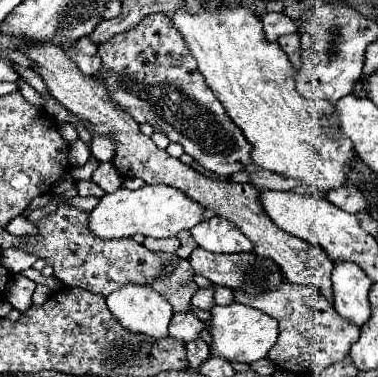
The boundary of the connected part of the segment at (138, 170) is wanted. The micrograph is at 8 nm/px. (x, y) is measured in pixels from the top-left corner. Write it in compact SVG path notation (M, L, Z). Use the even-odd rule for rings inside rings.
M37 44L37 46L27 46L21 50L27 54L35 64L35 72L41 74L45 80L49 94L55 96L67 110L71 110L75 116L87 122L87 130L91 134L105 134L107 138L113 138L117 142L117 150L113 156L113 164L119 170L123 178L141 178L147 184L165 184L173 186L181 192L185 192L191 200L201 204L207 210L215 210L217 216L227 218L233 222L251 242L255 242L253 252L261 254L265 258L271 258L273 262L279 264L283 270L283 276L287 282L293 284L315 284L321 294L333 302L331 298L331 270L333 262L325 254L325 250L319 244L309 244L297 236L291 236L279 226L275 226L271 220L267 220L261 204L259 204L259 192L251 184L237 184L229 178L209 178L193 170L191 166L183 164L179 158L173 158L167 154L167 150L161 150L153 144L149 136L145 136L139 130L139 124L133 120L131 114L127 114L117 102L111 100L107 94L107 86L99 82L97 78L83 76L83 72L75 66L75 62L55 44Z

